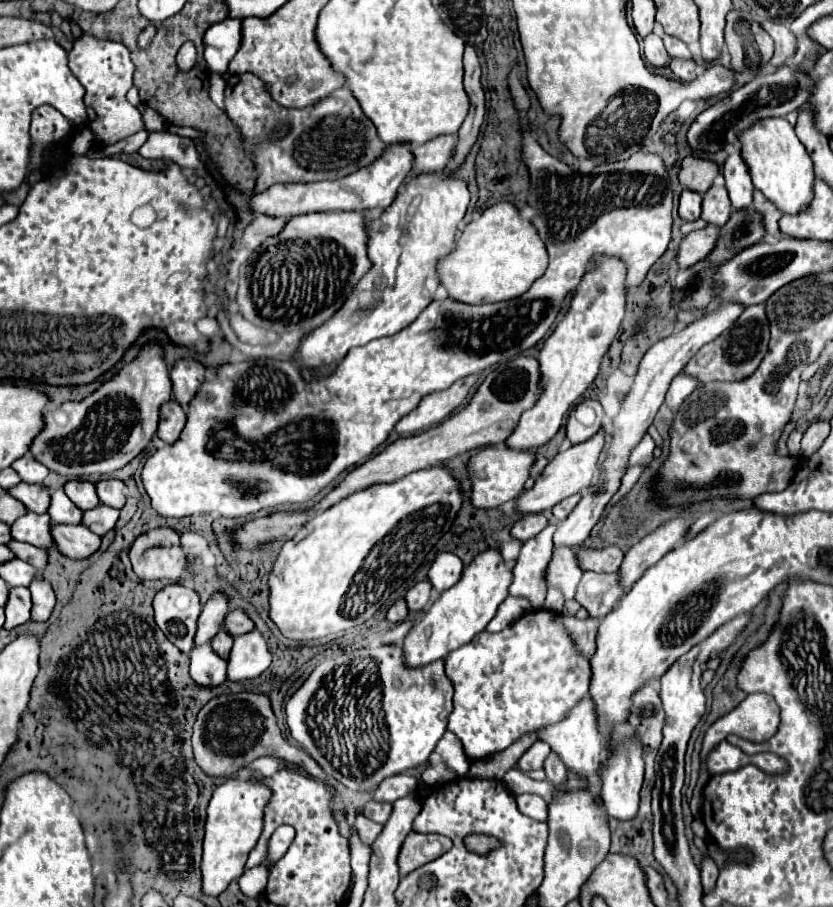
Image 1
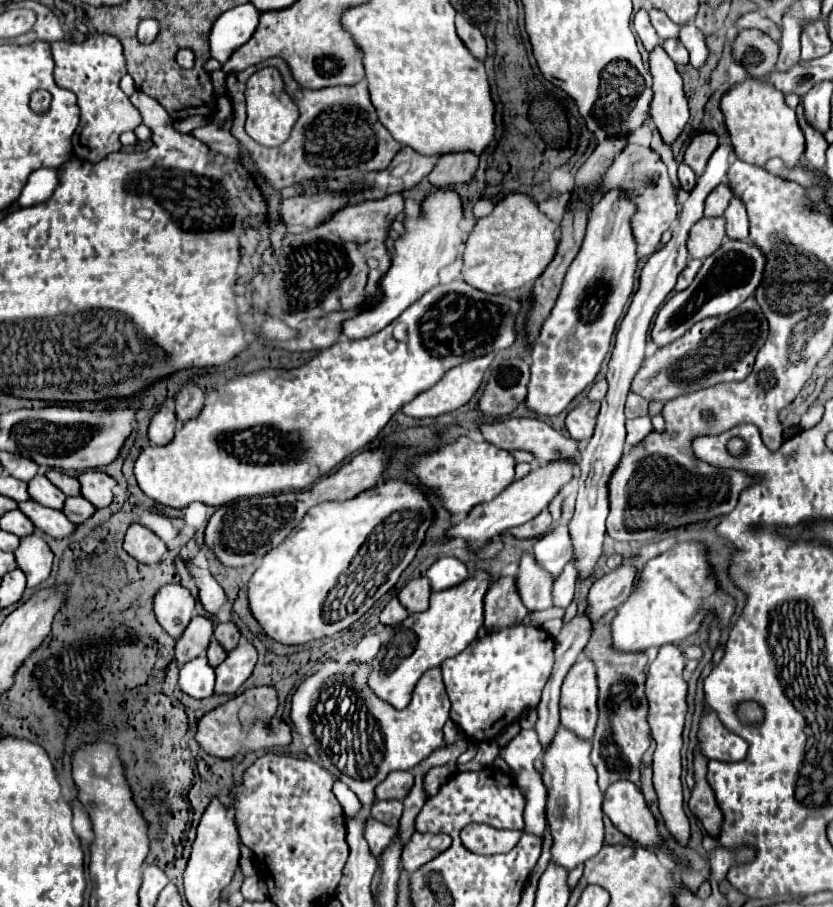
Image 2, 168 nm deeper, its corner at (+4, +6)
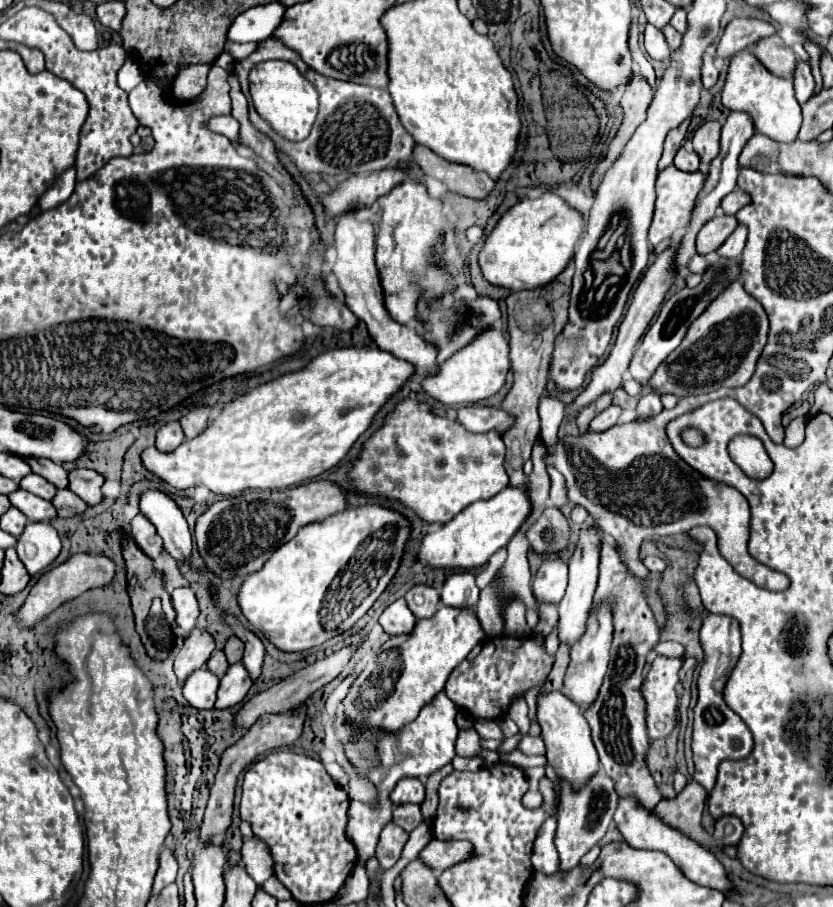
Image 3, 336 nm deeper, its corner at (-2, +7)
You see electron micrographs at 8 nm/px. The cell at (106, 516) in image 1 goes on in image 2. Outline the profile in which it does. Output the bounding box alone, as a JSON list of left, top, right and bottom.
[62,497,94,523]

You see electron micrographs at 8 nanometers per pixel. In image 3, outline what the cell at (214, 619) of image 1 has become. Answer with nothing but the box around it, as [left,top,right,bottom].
[174,628,216,684]

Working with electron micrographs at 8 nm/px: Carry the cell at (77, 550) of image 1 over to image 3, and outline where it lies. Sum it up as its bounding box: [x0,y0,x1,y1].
[8,488,58,522]

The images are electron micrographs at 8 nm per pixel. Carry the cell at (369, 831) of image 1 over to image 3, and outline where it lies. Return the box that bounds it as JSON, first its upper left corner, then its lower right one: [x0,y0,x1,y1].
[376,822,408,870]

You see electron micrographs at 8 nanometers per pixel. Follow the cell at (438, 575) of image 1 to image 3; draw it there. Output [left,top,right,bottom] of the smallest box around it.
[440,572,480,608]

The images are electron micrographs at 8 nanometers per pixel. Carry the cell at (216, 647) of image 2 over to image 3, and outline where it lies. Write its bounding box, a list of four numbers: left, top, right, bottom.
[208,650,228,678]

